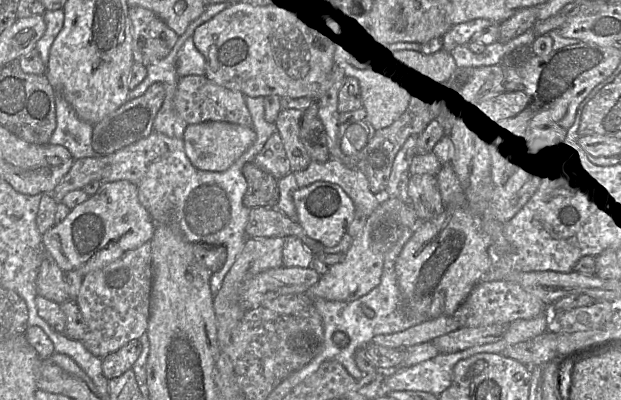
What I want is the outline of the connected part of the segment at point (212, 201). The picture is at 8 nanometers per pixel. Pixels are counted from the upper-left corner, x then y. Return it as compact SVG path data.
M244 96L245 103L247 105L247 108L251 114L252 120L253 120L253 130L256 133L256 140L227 170L223 172L215 172L215 171L203 171L200 169L197 169L189 160L189 158L186 155L185 147L183 139L176 139L176 138L170 138L162 133L153 131L148 137L143 138L139 140L138 142L131 144L113 154L107 155L107 156L97 156L102 157L105 163L105 182L114 182L114 181L120 181L120 180L127 180L132 183L134 183L138 188L138 197L140 203L145 207L145 209L148 211L148 213L151 215L153 221L156 224L167 224L174 228L176 228L178 231L181 232L183 237L190 243L197 244L197 243L207 243L212 245L224 245L227 249L227 258L222 266L222 268L213 273L213 275L210 278L210 288L211 292L214 295L216 295L219 290L222 287L223 280L226 276L226 274L229 272L231 267L233 266L234 262L238 258L238 256L241 254L245 240L250 238L245 233L245 228L248 222L249 213L251 208L248 208L243 203L243 198L247 190L247 182L246 179L242 173L243 166L247 162L252 162L254 160L254 157L261 151L261 149L264 147L266 141L269 139L269 137L277 131L277 127L274 123L268 123L264 118L264 112L265 112L265 97L259 96L259 97L250 97L250 96Z

